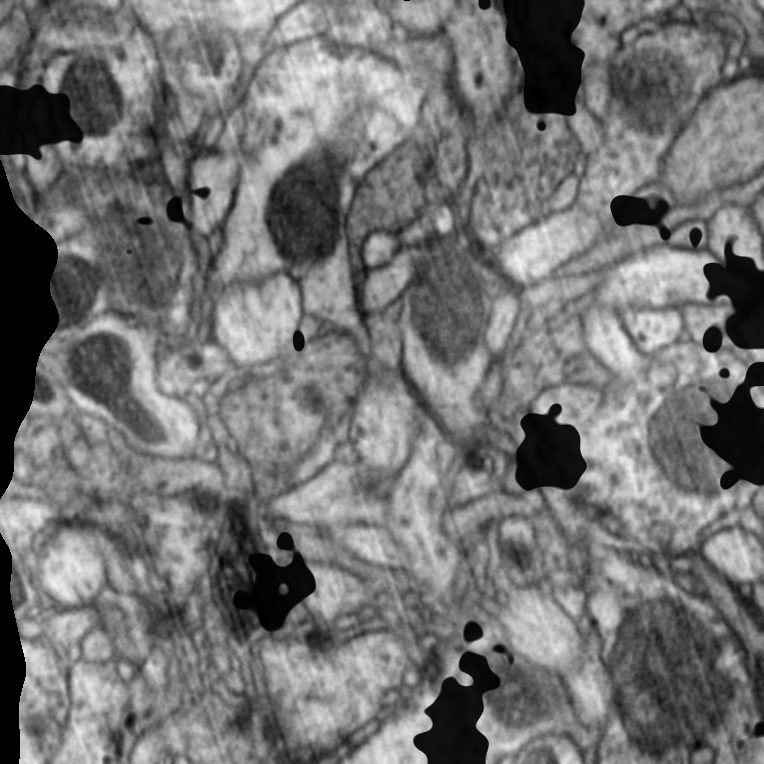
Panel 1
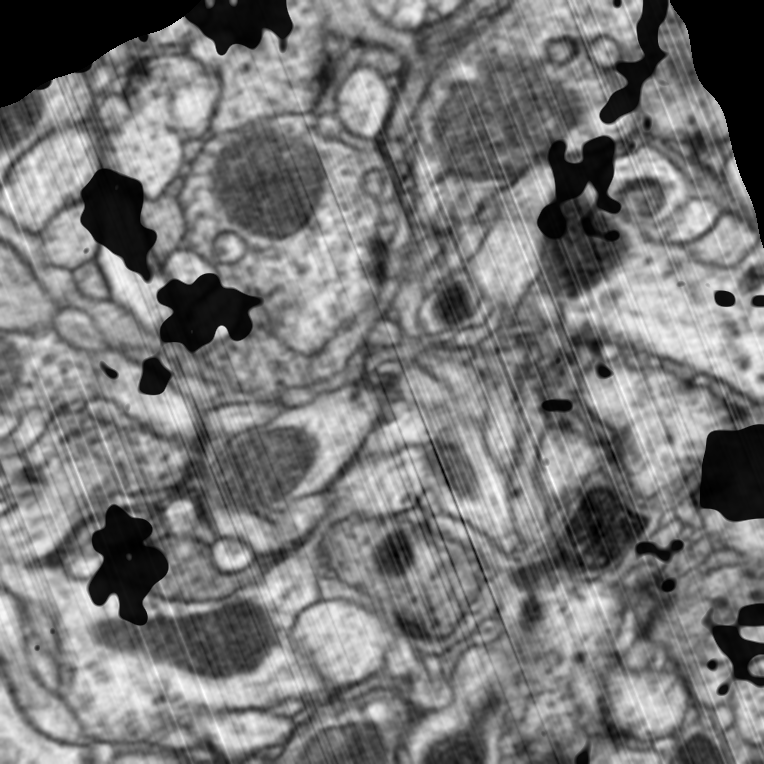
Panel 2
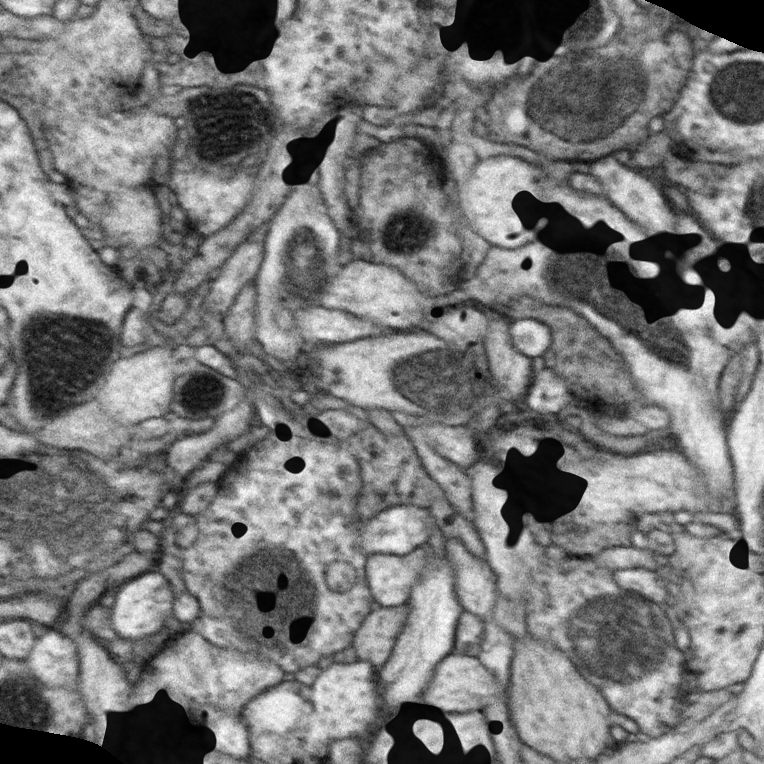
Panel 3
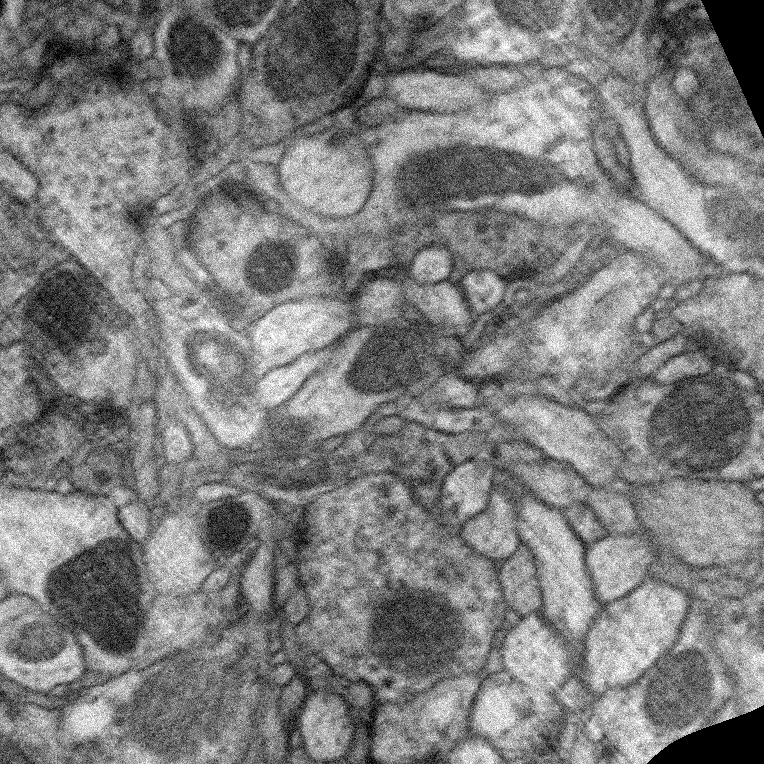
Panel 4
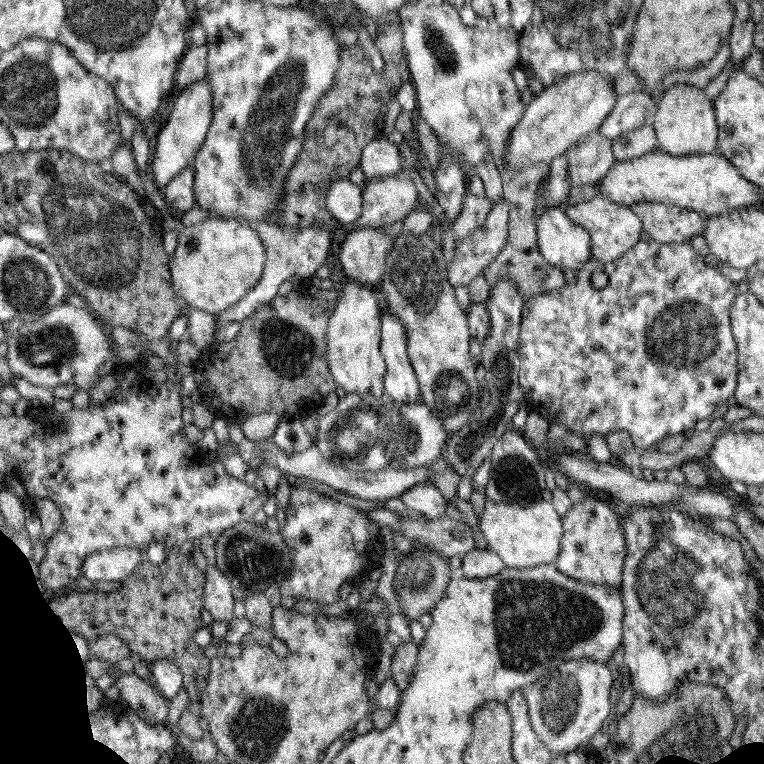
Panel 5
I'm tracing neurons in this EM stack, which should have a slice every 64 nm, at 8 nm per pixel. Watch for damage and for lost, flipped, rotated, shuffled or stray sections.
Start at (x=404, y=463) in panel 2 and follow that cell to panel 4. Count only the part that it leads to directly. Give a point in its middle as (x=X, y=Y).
(x=294, y=331)

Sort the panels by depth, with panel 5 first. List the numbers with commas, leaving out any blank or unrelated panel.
5, 4, 3, 2, 1

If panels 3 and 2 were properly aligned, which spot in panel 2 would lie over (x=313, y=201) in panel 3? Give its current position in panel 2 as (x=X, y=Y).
(x=484, y=523)

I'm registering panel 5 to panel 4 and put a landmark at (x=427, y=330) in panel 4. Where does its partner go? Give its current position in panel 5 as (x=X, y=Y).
(x=401, y=225)

